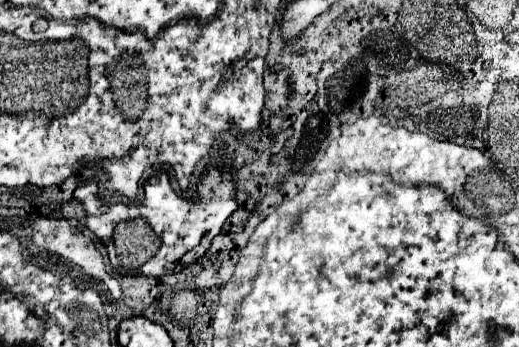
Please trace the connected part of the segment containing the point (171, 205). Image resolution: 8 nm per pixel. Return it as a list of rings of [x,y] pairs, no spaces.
[[[216,166],[210,168],[210,172],[202,178],[202,182],[198,184],[198,196],[202,198],[200,202],[188,202],[178,198],[178,194],[172,190],[168,174],[166,172],[158,172],[152,180],[148,180],[144,184],[144,216],[146,222],[150,224],[150,228],[154,230],[154,234],[160,238],[162,246],[156,252],[156,256],[152,256],[144,266],[140,266],[138,270],[118,270],[124,276],[154,276],[154,278],[162,278],[164,274],[170,272],[180,272],[190,264],[176,264],[180,262],[180,258],[188,252],[194,252],[196,256],[202,256],[216,234],[220,234],[224,222],[228,220],[228,216],[236,210],[236,200],[234,196],[234,186],[222,178],[222,174],[216,170]]]

